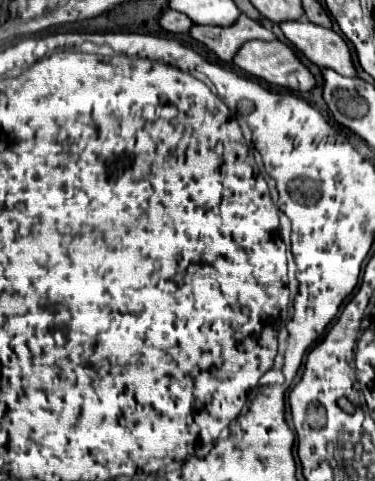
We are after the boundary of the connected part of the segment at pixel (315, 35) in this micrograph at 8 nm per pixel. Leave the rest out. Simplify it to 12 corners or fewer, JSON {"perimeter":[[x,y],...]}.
{"perimeter":[[308,20],[280,30],[312,64],[356,76],[348,44]]}

